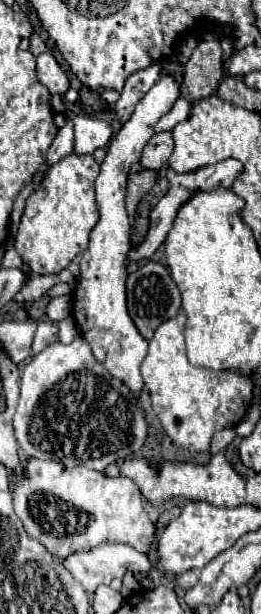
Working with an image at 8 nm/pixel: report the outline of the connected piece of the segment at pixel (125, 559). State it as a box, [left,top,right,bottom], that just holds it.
[62,544,152,592]

